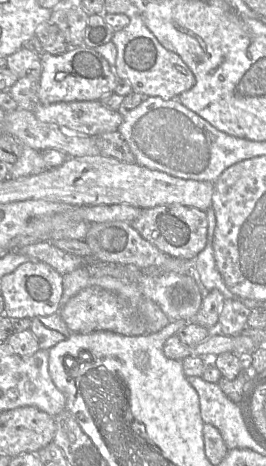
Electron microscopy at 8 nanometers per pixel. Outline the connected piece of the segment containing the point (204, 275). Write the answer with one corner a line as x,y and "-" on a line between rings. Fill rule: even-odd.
213,208
206,210
208,219
207,243
205,248
194,258
195,261
195,277
204,291
218,289
225,286
225,282
217,269
214,249
213,236
216,227
216,218

